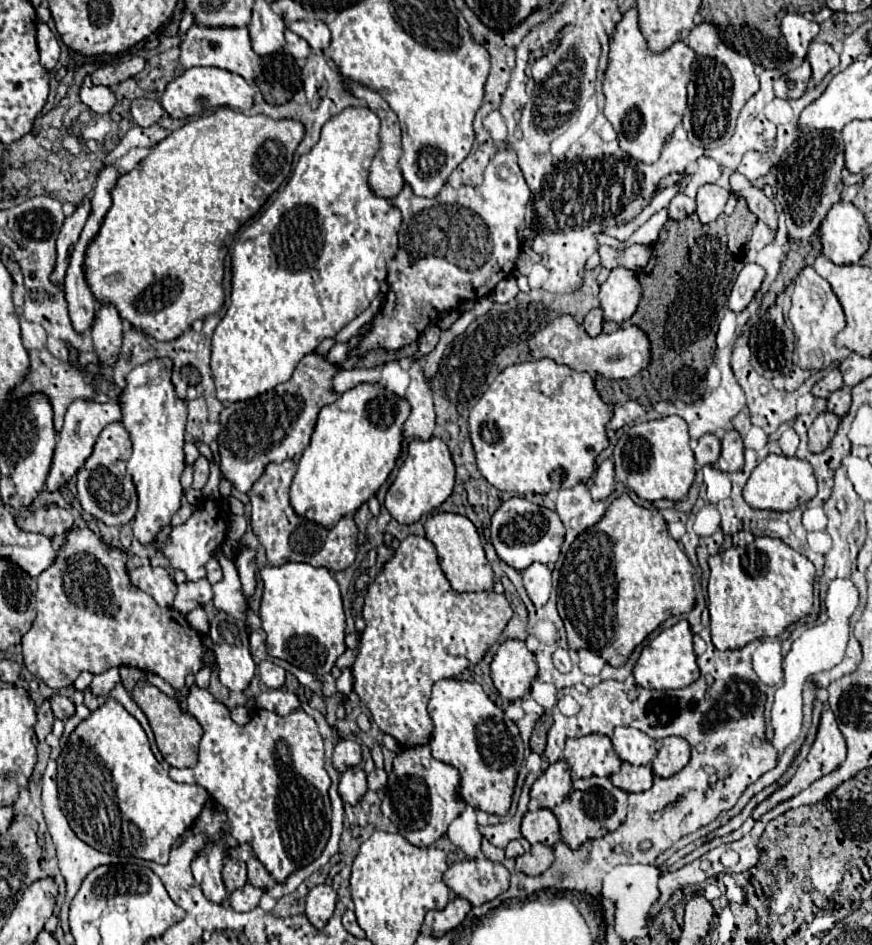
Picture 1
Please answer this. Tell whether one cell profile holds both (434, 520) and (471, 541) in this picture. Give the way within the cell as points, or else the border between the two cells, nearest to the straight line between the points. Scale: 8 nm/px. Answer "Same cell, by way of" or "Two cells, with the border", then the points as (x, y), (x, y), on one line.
Same cell, by way of (467, 529)

